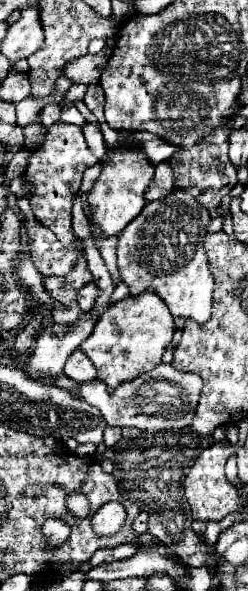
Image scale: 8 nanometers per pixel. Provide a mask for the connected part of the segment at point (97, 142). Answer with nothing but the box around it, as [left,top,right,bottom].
[83,123,105,159]

